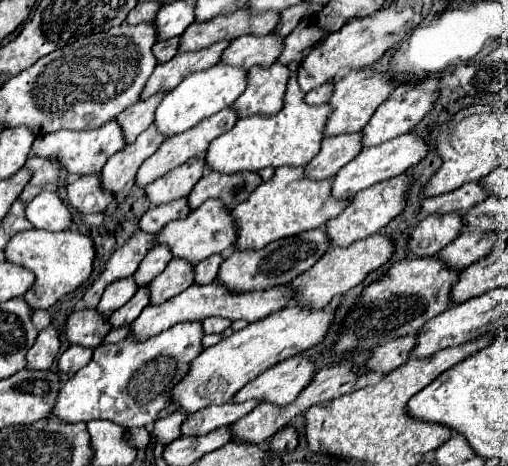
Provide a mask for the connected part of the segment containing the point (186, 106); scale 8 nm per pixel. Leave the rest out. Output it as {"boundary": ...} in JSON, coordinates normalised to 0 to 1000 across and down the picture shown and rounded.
{"boundary":[[[429,135],[406,152],[390,152],[386,161],[366,165],[350,187],[343,187],[335,200],[323,204],[319,221],[311,225],[311,234],[303,242],[303,268],[307,268],[311,285],[323,294],[354,290],[354,285],[386,273],[406,251],[453,230],[476,204],[480,187],[484,187],[484,152],[480,148]]]}

